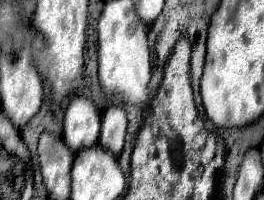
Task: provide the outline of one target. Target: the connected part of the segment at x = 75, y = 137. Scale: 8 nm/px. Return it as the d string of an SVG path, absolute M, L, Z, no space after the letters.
M74 96L64 114L64 142L74 152L96 144L100 134L100 112L86 96Z

